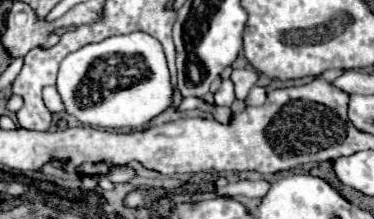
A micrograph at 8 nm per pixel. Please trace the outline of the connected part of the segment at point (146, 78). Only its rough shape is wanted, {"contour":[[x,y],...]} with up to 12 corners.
{"contour":[[111,36],[59,66],[65,112],[141,128],[173,104],[161,44]]}

